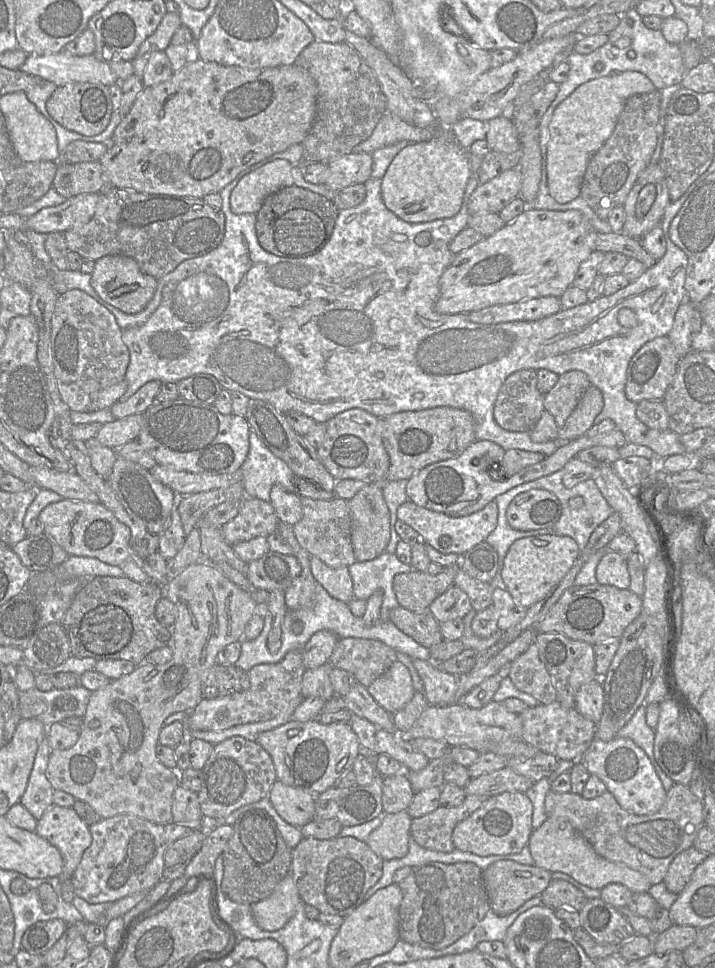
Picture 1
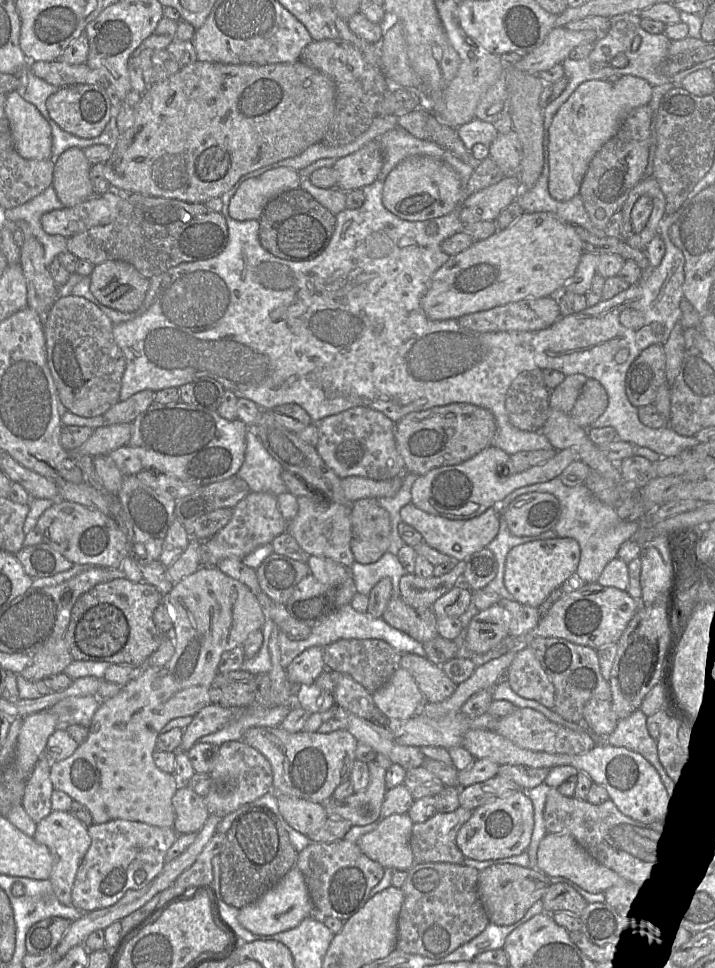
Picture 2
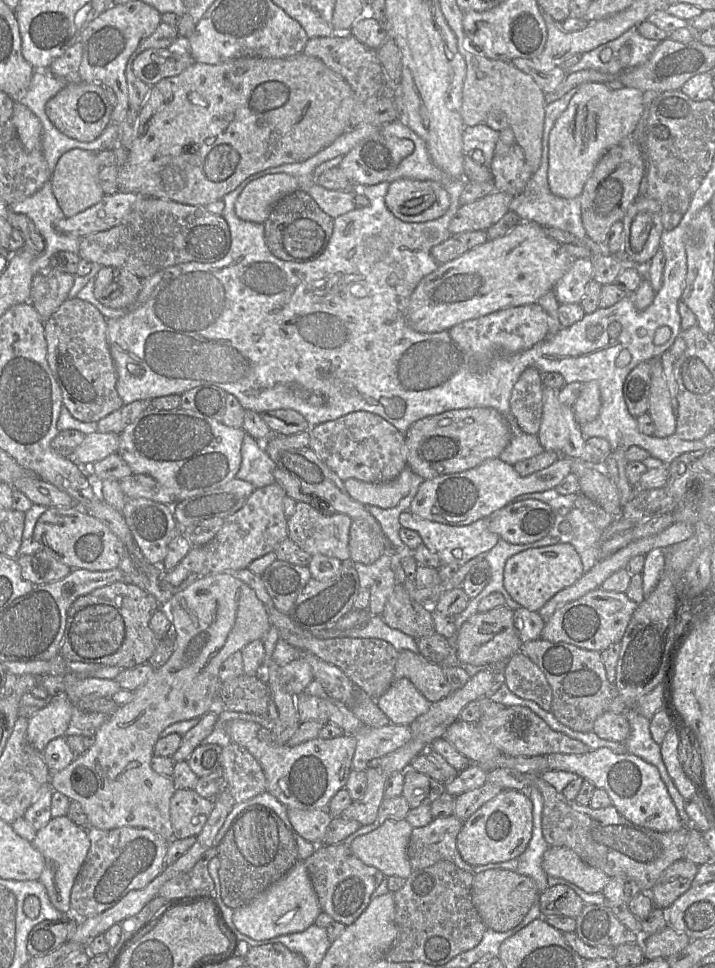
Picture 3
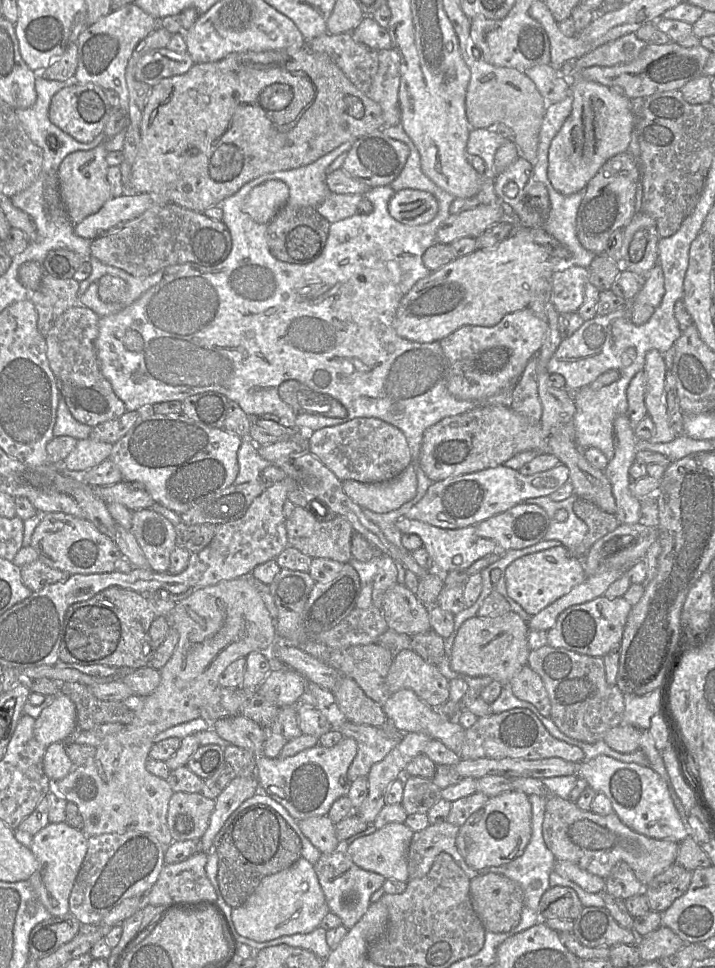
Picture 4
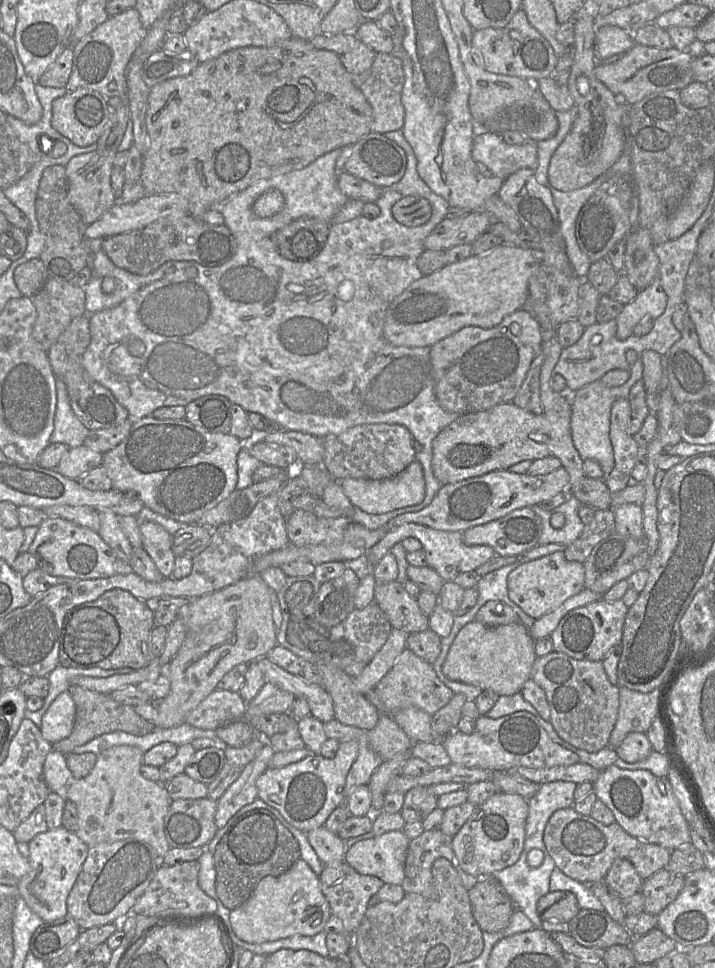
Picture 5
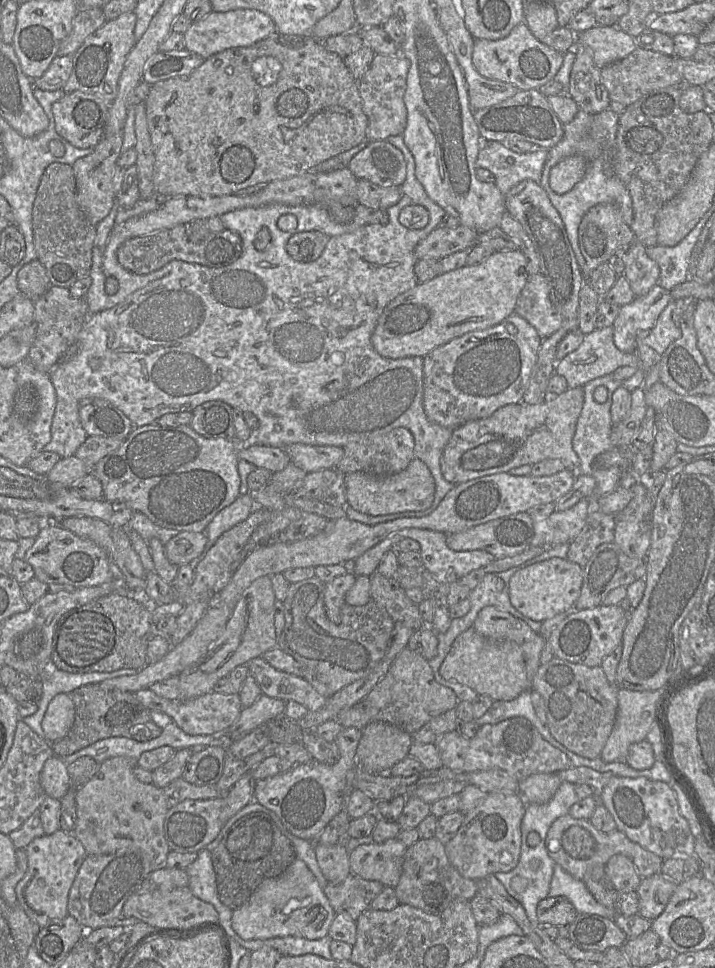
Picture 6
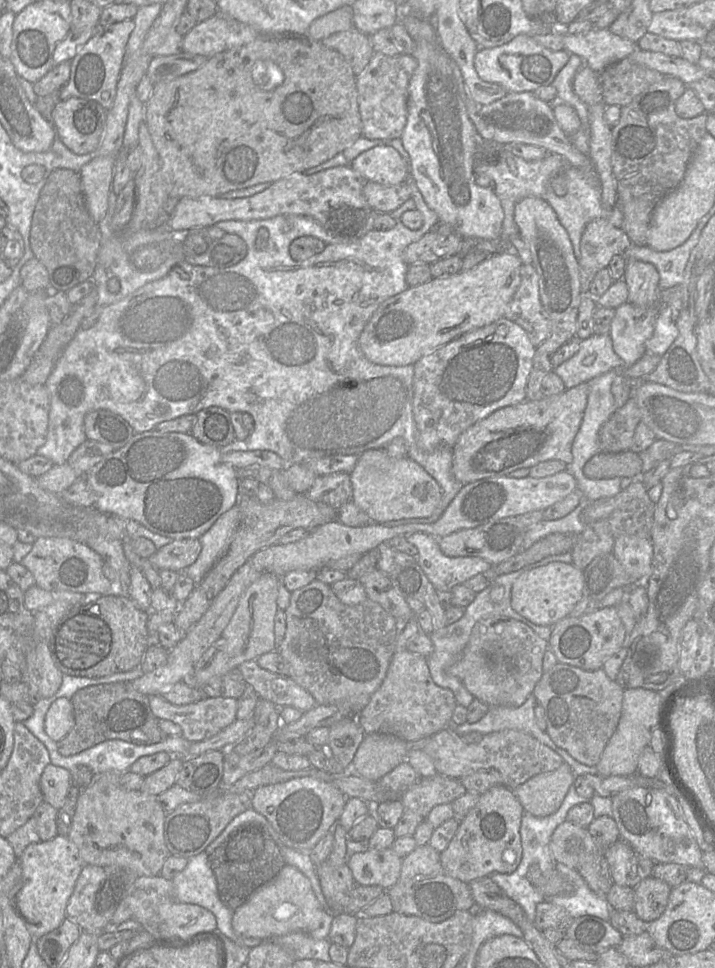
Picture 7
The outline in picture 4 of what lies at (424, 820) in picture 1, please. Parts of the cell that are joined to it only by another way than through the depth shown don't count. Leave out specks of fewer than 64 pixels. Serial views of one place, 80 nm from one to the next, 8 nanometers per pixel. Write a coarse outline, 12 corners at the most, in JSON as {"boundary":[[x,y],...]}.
{"boundary":[[445,821],[414,832],[409,880],[424,877],[441,853],[470,880],[479,876],[456,847],[459,828]]}

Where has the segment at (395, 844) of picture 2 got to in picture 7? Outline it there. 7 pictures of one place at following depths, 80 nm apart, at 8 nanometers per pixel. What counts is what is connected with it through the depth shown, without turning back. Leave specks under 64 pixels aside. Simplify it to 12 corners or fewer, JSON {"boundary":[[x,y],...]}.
{"boundary":[[390,847],[355,853],[347,864],[356,884],[387,890],[402,860]]}

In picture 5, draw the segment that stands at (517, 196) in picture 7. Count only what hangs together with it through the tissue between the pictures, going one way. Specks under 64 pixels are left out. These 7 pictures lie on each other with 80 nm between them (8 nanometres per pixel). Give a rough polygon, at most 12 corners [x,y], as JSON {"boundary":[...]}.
{"boundary":[[474,136],[472,157],[504,180],[538,166],[535,142]]}

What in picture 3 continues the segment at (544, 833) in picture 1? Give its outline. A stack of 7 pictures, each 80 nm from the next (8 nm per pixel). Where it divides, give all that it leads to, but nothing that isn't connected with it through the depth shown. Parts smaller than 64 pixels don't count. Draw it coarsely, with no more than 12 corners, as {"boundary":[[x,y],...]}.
{"boundary":[[549,847],[542,868],[588,894],[610,881],[565,847]]}

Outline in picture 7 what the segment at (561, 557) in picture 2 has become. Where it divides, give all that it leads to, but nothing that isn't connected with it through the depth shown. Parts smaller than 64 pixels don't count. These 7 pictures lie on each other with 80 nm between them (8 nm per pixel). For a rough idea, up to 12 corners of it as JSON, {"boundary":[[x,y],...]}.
{"boundary":[[551,562],[513,582],[511,607],[552,627],[581,600],[584,575]]}

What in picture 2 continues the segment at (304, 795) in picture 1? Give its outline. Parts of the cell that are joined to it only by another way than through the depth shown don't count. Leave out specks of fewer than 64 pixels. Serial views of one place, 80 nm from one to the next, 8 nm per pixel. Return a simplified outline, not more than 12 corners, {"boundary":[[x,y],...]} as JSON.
{"boundary":[[276,794],[278,808],[308,835],[328,819],[323,804]]}

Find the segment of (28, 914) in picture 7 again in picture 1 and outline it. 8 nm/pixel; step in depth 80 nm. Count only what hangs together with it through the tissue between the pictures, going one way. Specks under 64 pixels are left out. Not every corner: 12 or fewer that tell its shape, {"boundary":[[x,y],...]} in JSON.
{"boundary":[[52,804],[35,832],[60,851],[62,898],[75,896],[72,875],[92,843],[73,807]]}

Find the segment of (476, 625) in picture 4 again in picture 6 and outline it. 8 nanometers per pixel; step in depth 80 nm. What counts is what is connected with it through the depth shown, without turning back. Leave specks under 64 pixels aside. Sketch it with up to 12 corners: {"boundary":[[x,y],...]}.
{"boundary":[[474,627],[453,642],[441,676],[510,701],[529,690],[521,647]]}

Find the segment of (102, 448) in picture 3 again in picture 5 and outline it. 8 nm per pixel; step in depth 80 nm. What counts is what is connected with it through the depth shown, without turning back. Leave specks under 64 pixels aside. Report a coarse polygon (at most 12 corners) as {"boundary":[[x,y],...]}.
{"boundary":[[70,448],[56,470],[79,479],[102,464],[103,454]]}

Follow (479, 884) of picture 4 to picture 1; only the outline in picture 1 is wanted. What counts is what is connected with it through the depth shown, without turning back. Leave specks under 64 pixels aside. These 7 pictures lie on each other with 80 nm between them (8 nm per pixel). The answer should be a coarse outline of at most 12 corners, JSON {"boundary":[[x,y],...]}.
{"boundary":[[497,861],[483,871],[490,909],[515,912],[540,896],[552,873]]}

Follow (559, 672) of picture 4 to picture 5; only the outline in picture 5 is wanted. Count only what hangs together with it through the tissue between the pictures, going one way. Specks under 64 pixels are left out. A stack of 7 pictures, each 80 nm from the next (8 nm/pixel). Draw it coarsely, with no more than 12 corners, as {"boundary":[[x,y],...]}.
{"boundary":[[553,650],[531,678],[561,739],[608,746],[619,686],[602,661]]}

